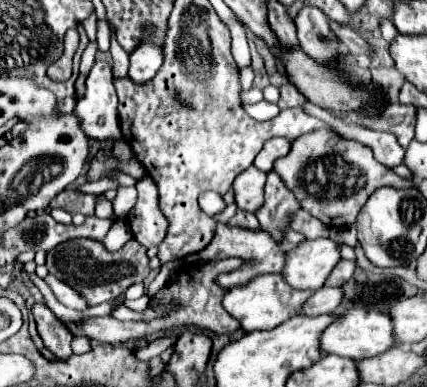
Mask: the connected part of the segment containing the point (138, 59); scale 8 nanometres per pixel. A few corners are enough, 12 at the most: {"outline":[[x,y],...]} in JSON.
{"outline":[[145,42],[129,54],[129,78],[149,82],[163,62],[163,46],[153,42]]}

